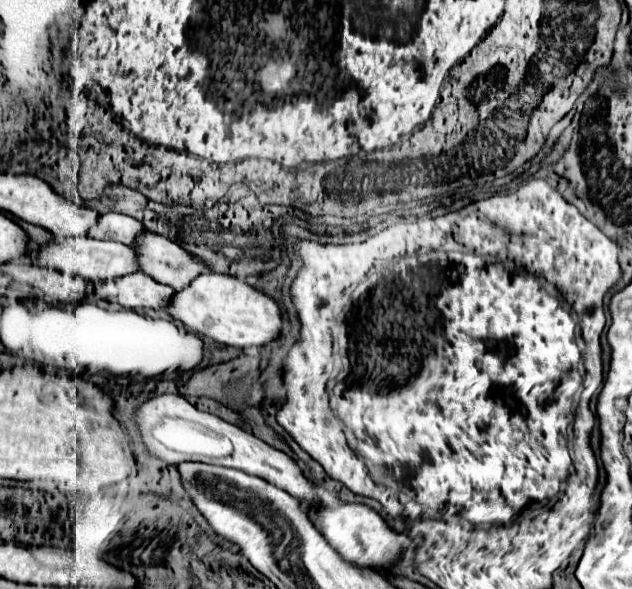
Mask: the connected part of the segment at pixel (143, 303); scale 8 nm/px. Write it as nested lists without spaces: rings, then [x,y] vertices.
[[[139,257],[139,271],[125,275],[125,279],[115,279],[111,283],[103,283],[97,287],[99,299],[119,303],[129,309],[159,309],[163,311],[173,297],[173,289],[169,285],[161,285],[155,279],[147,279],[142,272],[143,259]]]

